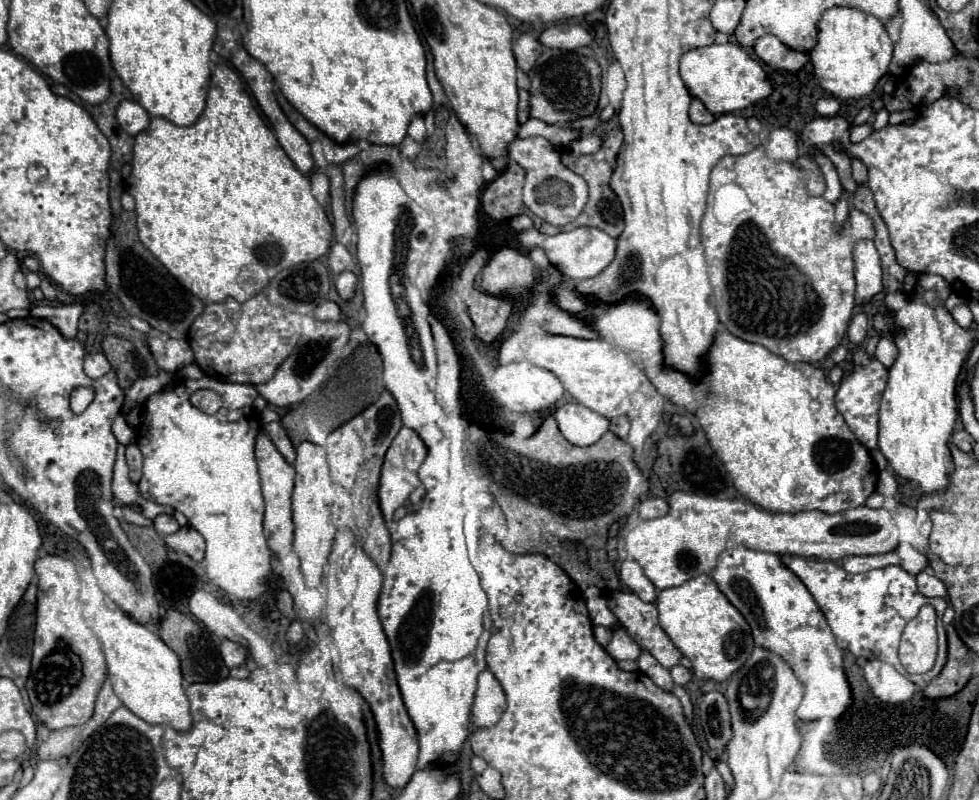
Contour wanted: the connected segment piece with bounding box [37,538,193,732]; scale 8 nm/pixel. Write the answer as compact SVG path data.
M75 538L75 548L73 550L65 550L63 553L59 554L46 554L38 557L43 558L43 556L59 556L59 558L65 558L65 560L71 560L73 564L75 564L75 570L77 570L77 578L79 578L79 600L81 600L81 606L83 606L83 618L85 618L85 622L87 622L87 626L91 628L91 632L95 632L95 638L99 638L99 646L101 646L101 650L103 650L103 658L107 660L107 670L109 670L109 680L111 680L111 684L113 684L113 690L115 690L115 694L117 694L117 698L135 714L135 716L139 716L141 720L145 720L145 722L149 722L149 724L165 724L165 726L171 726L171 728L175 728L175 730L189 730L191 728L191 722L193 722L193 718L191 718L191 712L189 712L189 700L187 700L187 696L185 696L185 690L183 690L183 676L181 676L181 670L179 670L179 658L177 658L177 654L155 634L155 630L151 630L149 626L145 626L145 624L141 624L141 622L135 622L127 612L123 612L123 610L119 610L119 608L115 605L115 603L107 598L101 589L99 588L99 584L97 582L97 578L95 578L95 574L93 574L93 568L91 568L91 560L89 560L89 554L87 554L87 550L85 550L85 546L80 545Z

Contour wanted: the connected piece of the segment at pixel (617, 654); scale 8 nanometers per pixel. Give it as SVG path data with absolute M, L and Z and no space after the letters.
M619 624L619 628L615 630L607 652L619 662L619 660L637 660L641 656L641 648L639 644L625 632L625 628Z

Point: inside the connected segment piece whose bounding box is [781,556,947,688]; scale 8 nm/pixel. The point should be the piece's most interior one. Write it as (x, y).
(867, 612)

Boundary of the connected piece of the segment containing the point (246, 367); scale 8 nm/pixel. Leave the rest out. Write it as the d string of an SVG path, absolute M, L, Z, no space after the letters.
M257 294L245 304L227 298L221 304L205 306L189 330L189 344L195 352L195 362L209 378L255 386L271 380L279 364L295 348L299 336L301 316L281 306L271 306L265 294Z

